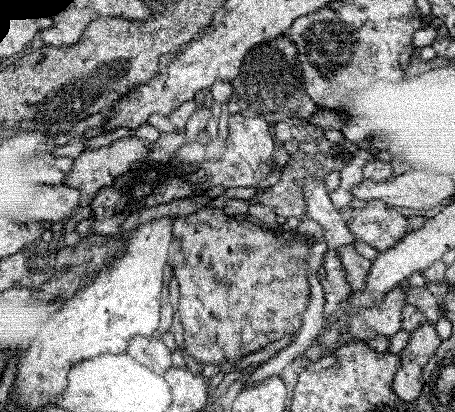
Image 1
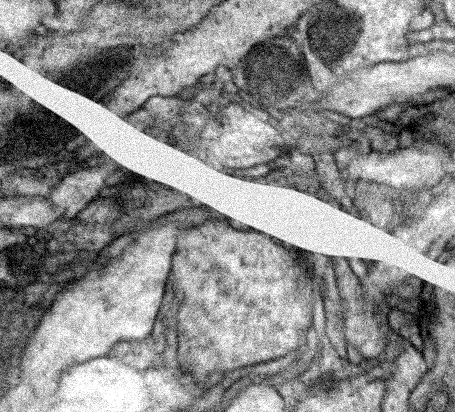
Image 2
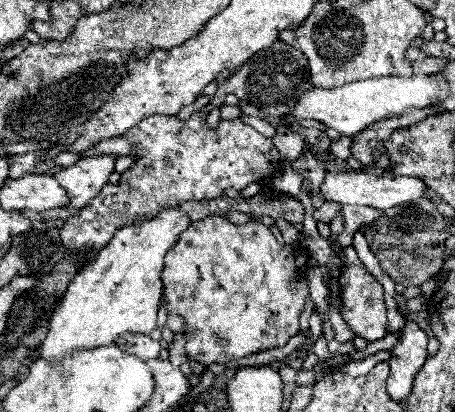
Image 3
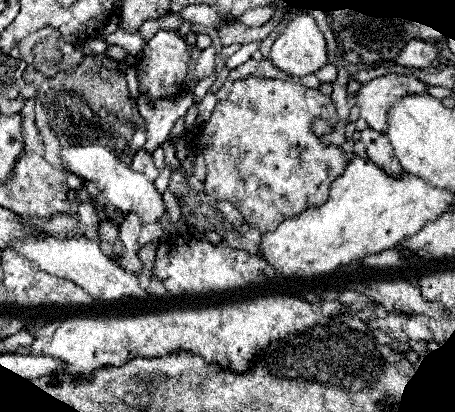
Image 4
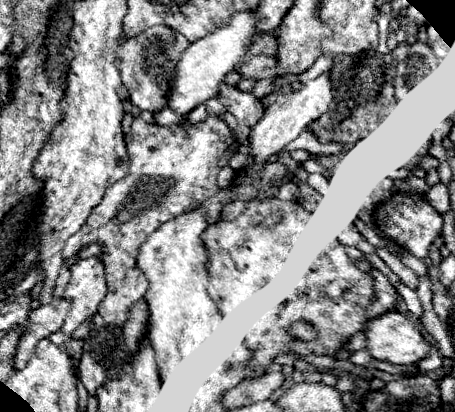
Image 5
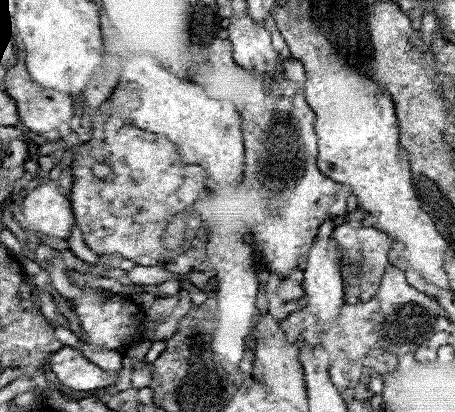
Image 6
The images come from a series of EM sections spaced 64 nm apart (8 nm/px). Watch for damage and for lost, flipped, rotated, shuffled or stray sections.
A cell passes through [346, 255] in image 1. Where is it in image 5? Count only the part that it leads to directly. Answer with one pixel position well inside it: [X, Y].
[408, 221]

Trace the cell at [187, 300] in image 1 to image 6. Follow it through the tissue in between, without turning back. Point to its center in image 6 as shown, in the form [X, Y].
[126, 218]

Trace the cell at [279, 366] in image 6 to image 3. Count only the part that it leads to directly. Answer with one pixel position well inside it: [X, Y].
[426, 150]

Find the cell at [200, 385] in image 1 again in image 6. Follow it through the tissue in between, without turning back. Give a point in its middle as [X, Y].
[39, 109]

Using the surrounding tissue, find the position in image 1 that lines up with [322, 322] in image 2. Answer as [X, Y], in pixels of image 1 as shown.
[320, 304]

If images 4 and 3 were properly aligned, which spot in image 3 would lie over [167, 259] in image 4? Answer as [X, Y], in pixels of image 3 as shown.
[270, 154]

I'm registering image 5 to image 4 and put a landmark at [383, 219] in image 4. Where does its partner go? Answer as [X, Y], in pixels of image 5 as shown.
[175, 352]

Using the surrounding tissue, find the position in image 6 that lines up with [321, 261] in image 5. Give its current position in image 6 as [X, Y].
[133, 236]

